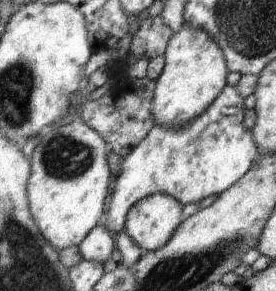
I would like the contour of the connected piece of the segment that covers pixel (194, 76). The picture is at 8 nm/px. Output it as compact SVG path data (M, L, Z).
M183 22L167 41L164 65L154 80L151 114L155 125L174 129L198 117L226 85L228 70L221 50L204 30Z

